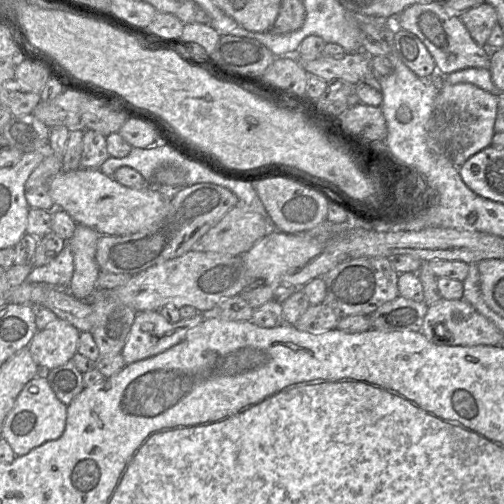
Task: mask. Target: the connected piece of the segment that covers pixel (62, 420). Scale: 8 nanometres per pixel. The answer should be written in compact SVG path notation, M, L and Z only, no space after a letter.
M41 371L24 386L17 397L14 407L5 419L2 438L8 441L17 456L23 456L47 441L60 438L65 431L66 420L67 406L57 398L45 371Z

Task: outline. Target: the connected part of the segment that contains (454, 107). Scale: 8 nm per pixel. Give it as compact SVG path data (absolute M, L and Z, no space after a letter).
M444 82L434 100L435 151L444 153L456 167L491 145L498 113L498 96L473 84Z

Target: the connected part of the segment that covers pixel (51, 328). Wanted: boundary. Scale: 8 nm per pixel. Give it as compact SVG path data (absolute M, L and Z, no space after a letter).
M56 319L45 329L37 331L28 349L41 370L52 370L71 361L73 356L78 353L77 349L80 334L81 332L72 324L62 319Z

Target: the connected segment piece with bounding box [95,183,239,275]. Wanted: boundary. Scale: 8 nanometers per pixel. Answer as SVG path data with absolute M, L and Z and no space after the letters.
M198 183L171 191L168 213L158 223L134 234L100 235L95 259L102 272L136 275L147 268L197 248L200 238L239 203L229 189L214 183Z

